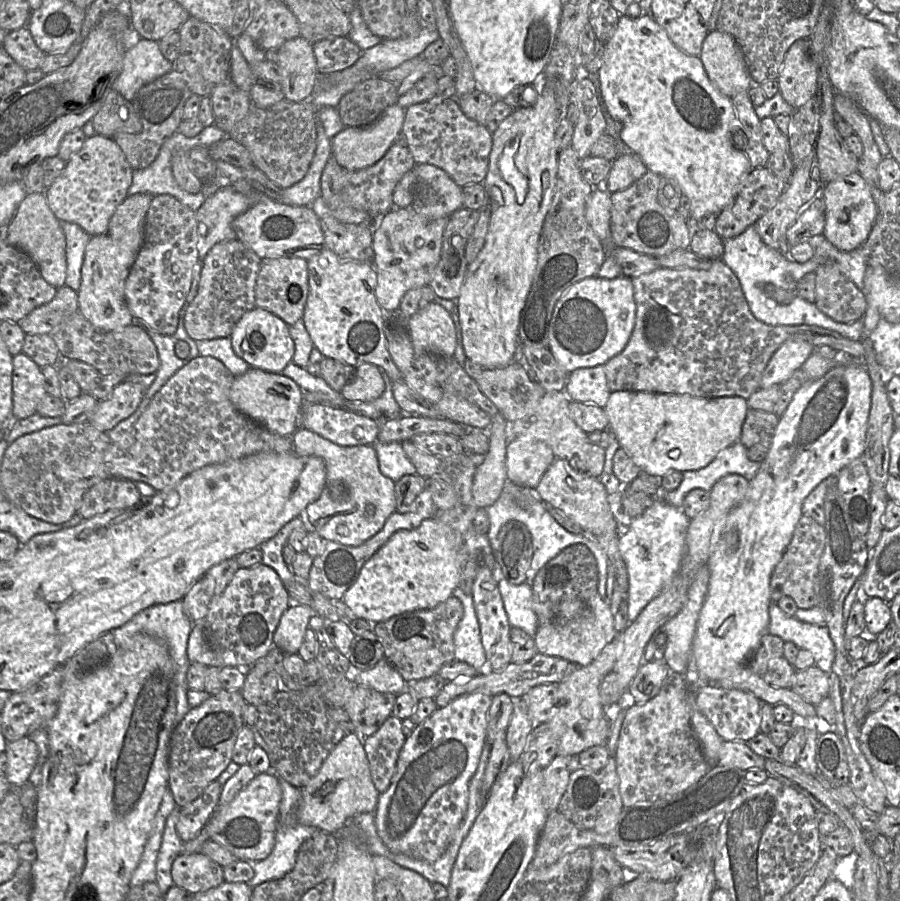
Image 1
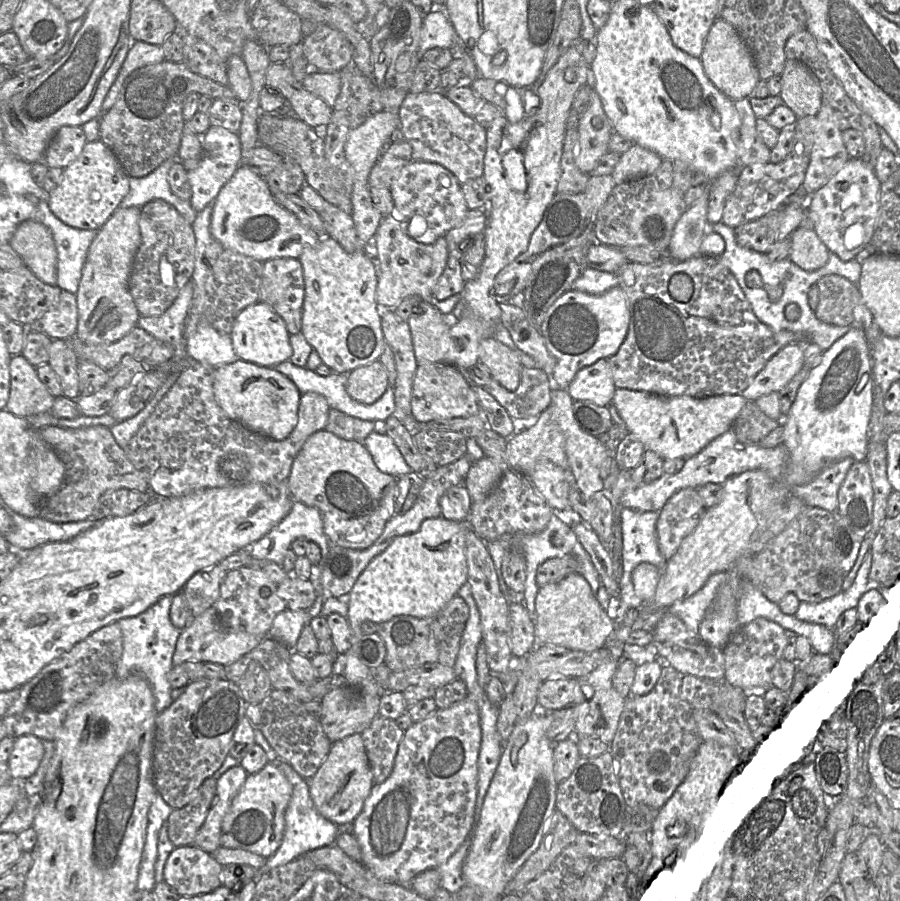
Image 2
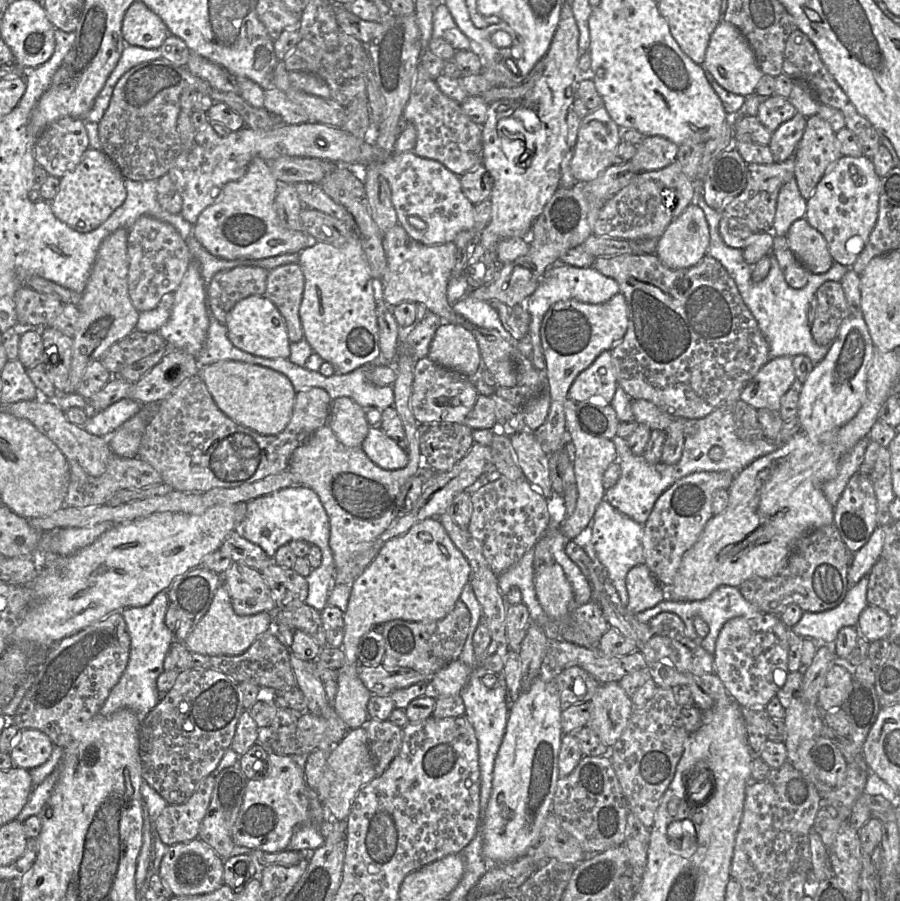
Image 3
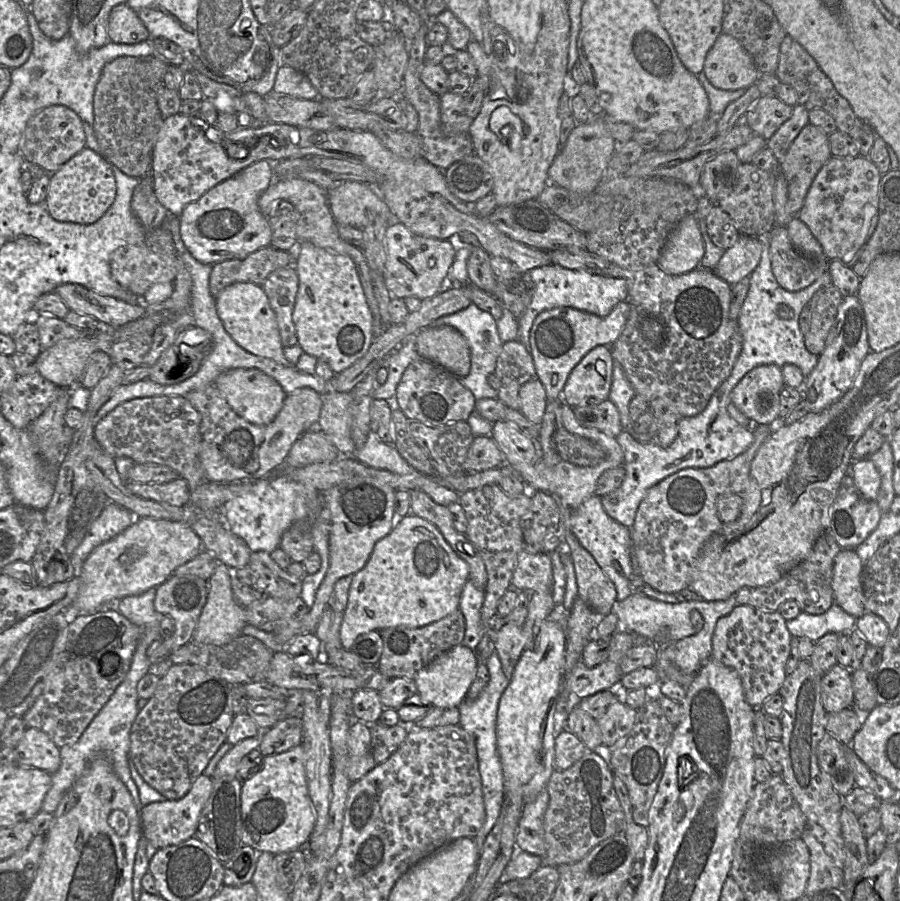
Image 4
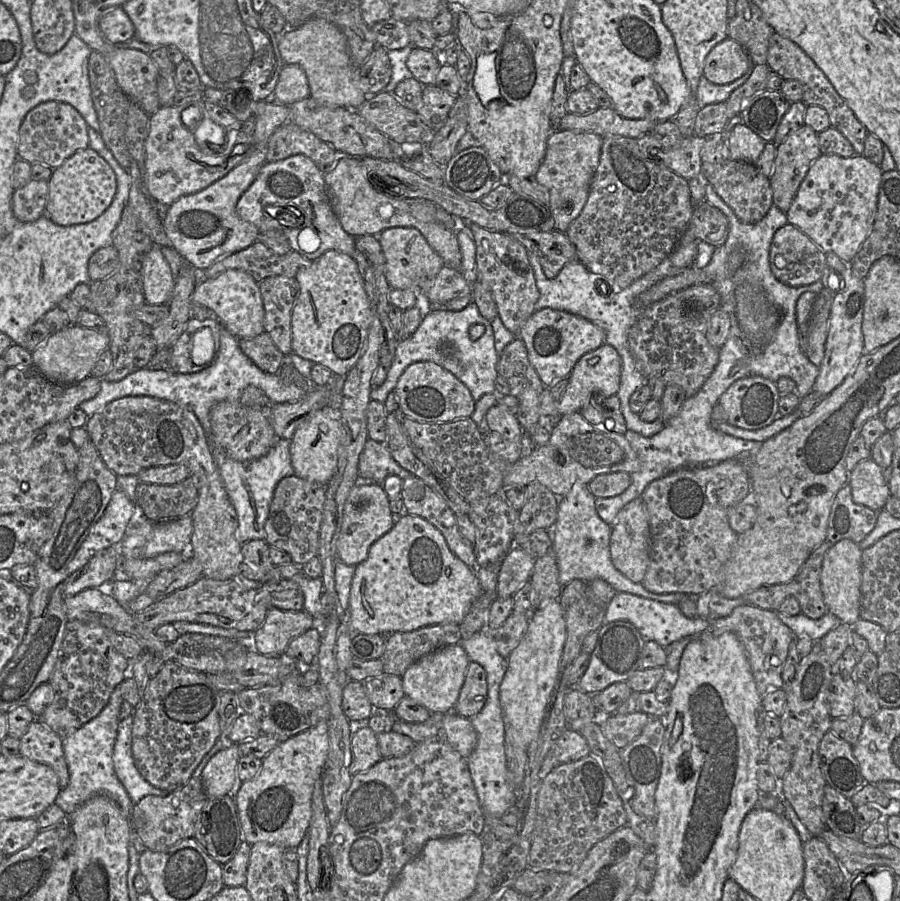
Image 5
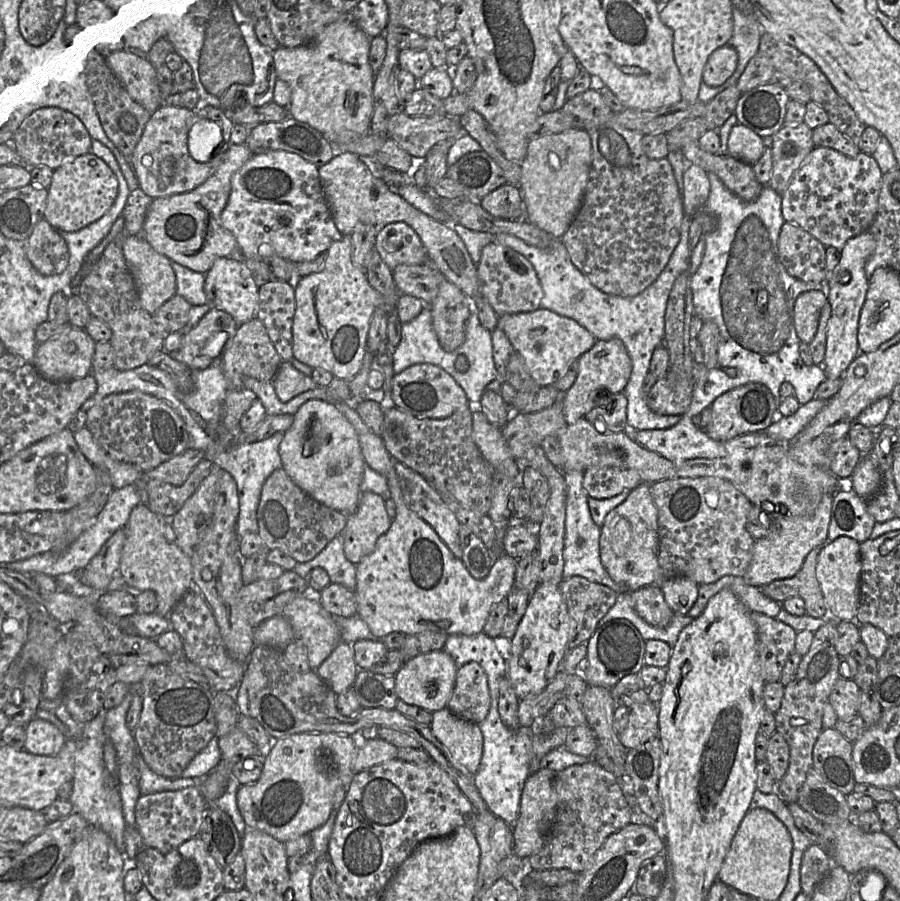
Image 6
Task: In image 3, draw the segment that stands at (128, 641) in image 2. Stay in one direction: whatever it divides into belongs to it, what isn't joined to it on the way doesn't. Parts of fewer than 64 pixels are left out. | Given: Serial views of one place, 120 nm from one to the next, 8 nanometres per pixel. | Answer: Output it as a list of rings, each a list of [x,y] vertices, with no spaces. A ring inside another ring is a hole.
[[[161,591],[148,605],[128,607],[121,611],[130,636],[129,660],[119,682],[111,690],[100,708],[100,715],[108,716],[117,710],[127,708],[134,711],[139,720],[142,721],[159,702],[157,678],[164,671],[164,659],[175,640],[174,632],[170,631],[165,624],[165,614],[168,606],[167,593]]]

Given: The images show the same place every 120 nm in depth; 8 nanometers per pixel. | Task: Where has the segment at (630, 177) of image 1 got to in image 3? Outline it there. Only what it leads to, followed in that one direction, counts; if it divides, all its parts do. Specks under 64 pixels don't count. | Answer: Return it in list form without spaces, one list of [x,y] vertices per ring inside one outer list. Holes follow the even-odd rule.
[[[661,136],[645,137],[630,162],[638,173],[662,169],[674,161],[679,146]]]

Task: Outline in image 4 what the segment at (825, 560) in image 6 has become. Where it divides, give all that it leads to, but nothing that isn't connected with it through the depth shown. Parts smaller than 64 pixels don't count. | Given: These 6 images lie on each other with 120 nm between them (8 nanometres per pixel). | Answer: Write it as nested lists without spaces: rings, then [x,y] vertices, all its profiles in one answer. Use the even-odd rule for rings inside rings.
[[[842,549],[834,559],[832,589],[834,602],[859,618],[866,611],[862,589],[863,563],[855,549]]]

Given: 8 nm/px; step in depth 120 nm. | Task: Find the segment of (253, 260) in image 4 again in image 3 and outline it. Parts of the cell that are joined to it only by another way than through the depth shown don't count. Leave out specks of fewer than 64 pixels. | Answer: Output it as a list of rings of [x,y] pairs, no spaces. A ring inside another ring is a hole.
[[[237,266],[217,272],[207,286],[208,307],[215,318],[226,325],[228,315],[237,302],[252,295],[264,295],[268,271],[259,266]]]

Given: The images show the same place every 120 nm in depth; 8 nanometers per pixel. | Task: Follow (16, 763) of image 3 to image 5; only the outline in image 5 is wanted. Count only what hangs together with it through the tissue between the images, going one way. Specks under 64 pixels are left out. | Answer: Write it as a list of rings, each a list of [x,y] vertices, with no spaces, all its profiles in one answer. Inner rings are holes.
[[[37,718],[20,738],[20,755],[51,767],[58,776],[61,789],[68,785],[69,772],[63,739]]]

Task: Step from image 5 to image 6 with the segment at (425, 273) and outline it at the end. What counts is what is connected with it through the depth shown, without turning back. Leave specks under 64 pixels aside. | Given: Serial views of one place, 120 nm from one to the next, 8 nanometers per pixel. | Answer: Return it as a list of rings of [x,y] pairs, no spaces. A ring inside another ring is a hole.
[[[403,221],[380,227],[375,238],[375,249],[391,269],[400,264],[420,265],[428,260],[419,235]]]

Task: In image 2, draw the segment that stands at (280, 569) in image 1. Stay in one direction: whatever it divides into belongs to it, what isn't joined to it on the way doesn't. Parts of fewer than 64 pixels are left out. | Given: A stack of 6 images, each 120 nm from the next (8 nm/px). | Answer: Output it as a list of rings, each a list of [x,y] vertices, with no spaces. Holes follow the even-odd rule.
[[[293,501],[284,519],[252,543],[249,552],[252,558],[270,560],[282,567],[287,550],[298,538],[315,542],[321,549],[322,559],[326,558],[331,542],[324,532],[320,511],[300,501]]]

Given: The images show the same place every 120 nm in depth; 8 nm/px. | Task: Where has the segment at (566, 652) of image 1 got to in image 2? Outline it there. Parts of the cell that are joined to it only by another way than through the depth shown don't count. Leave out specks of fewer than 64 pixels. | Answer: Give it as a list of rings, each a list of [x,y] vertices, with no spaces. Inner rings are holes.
[[[579,573],[569,574],[557,583],[539,588],[535,607],[537,645],[554,644],[577,651],[592,652],[607,645],[617,626],[601,607],[588,581]]]

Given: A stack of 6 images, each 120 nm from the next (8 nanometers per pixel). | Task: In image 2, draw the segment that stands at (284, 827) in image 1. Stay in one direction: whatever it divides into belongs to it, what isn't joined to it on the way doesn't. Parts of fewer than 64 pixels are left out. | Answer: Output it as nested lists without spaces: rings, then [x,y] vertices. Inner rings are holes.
[[[278,756],[272,763],[276,763],[279,766],[279,770],[287,777],[292,785],[293,792],[285,812],[285,831],[282,843],[277,851],[271,857],[267,858],[266,863],[257,869],[256,879],[273,868],[294,861],[309,851],[334,845],[338,835],[338,826],[324,818],[316,810],[310,795],[309,780],[301,777],[287,762]]]

